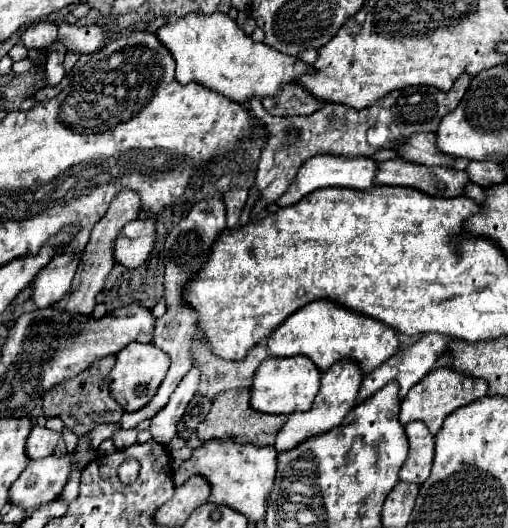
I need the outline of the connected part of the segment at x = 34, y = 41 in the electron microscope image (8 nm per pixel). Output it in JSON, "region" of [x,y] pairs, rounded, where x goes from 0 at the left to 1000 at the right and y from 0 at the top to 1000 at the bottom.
{"region":[[[93,38],[61,45],[45,64],[49,91],[96,91],[108,76],[112,76],[112,45]]]}

